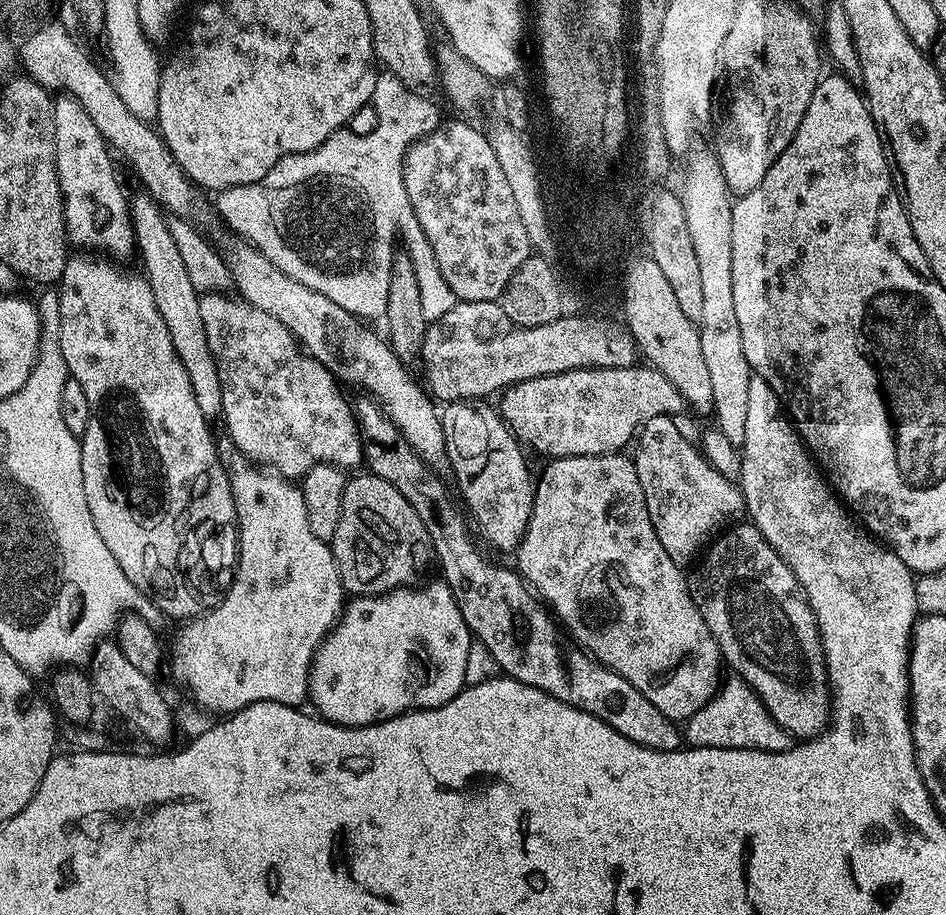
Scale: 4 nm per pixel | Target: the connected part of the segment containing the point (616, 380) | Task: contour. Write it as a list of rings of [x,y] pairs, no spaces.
[[[651,366],[640,367],[579,368],[523,380],[499,393],[498,411],[521,445],[548,456],[544,458],[620,452],[650,418],[676,418],[686,408],[670,378]]]

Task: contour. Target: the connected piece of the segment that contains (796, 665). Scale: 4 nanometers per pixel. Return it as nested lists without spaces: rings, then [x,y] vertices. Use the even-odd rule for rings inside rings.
[[[751,522],[739,524],[737,523],[735,526],[729,527],[723,534],[717,535],[707,551],[703,553],[699,563],[691,569],[693,572],[689,571],[687,573],[688,589],[694,598],[694,606],[698,606],[698,614],[702,614],[702,618],[706,622],[710,634],[716,639],[723,663],[727,667],[729,664],[732,667],[731,671],[735,675],[741,676],[755,690],[756,695],[759,696],[761,702],[766,706],[768,713],[772,715],[772,720],[778,722],[778,726],[785,728],[793,738],[819,736],[828,727],[832,718],[832,694],[828,682],[826,662],[824,661],[824,647],[822,646],[822,638],[820,637],[814,610],[808,605],[800,583],[796,580],[796,575],[792,573],[790,566],[778,554],[778,550],[774,550],[774,546],[770,546],[770,542],[766,542],[766,538],[756,529],[755,524]]]

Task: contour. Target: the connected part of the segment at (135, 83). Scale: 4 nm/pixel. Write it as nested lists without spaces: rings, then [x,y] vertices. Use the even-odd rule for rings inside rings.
[[[104,8],[104,19],[105,33],[110,33],[112,39],[118,40],[118,59],[114,62],[118,75],[114,74],[112,78],[115,89],[132,114],[140,120],[153,123],[158,112],[158,84],[161,82],[162,62],[141,30],[138,9]]]

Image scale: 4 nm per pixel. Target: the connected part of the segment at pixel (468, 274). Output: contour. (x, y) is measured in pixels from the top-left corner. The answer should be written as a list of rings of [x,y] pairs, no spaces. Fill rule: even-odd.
[[[434,134],[434,140],[428,136],[422,137],[404,153],[406,194],[410,198],[412,213],[416,215],[416,228],[424,231],[432,247],[432,256],[436,259],[436,268],[449,290],[456,295],[455,299],[470,302],[499,301],[512,275],[533,255],[534,249],[522,217],[518,215],[518,202],[514,202],[514,194],[506,183],[506,174],[502,174],[498,168],[480,172],[486,168],[466,166],[462,156],[464,152],[450,152],[446,136]]]

